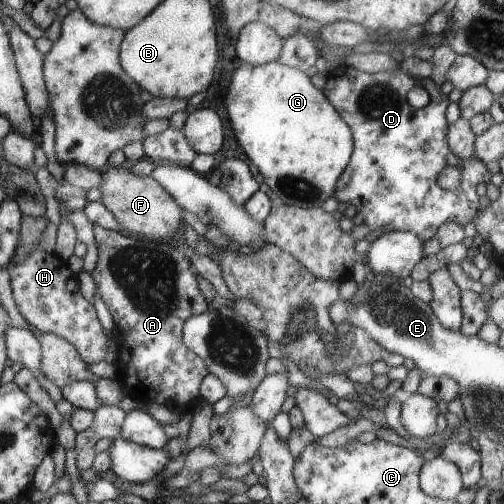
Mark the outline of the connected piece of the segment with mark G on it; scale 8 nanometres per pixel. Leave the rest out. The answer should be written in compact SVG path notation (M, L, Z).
M278 61L266 65L242 64L242 68L232 74L226 110L242 152L258 166L264 182L281 202L302 209L316 209L335 194L338 180L351 163L353 135L324 92L318 90L304 72Z

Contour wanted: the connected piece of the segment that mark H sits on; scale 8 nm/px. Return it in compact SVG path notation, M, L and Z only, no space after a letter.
M42 247L34 250L21 264L10 262L9 271L14 301L20 314L30 326L41 333L51 333L70 342L86 364L105 362L108 356L108 338L100 326L92 302L88 302L80 290L80 282L70 272L63 258L46 253Z

